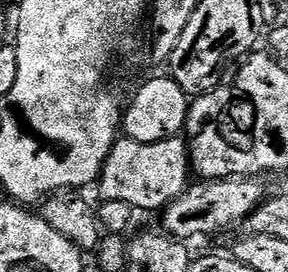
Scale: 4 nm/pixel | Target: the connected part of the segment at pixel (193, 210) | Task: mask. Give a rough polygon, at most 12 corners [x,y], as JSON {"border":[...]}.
{"border":[[256,178],[205,180],[163,211],[181,242],[247,221],[266,193]]}

